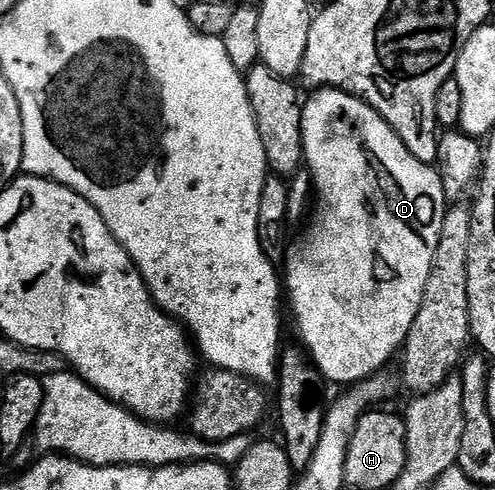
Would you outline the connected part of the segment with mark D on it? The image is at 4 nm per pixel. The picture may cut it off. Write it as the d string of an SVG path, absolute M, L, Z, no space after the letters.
M319 88L315 94L303 103L303 156L306 169L311 175L313 194L317 201L310 215L311 227L300 233L299 246L294 246L295 254L285 254L285 294L291 297L291 310L295 313L295 326L299 329L298 341L305 347L306 353L315 364L316 370L324 379L331 382L346 382L352 384L376 375L384 369L391 357L400 353L401 347L407 340L407 333L413 324L414 318L421 308L422 296L425 295L425 286L429 281L430 268L433 266L434 253L437 252L438 240L441 236L442 222L449 209L447 202L448 187L443 185L443 175L431 164L417 160L409 148L397 136L393 127L379 115L375 109L354 94L347 94L343 90Z

